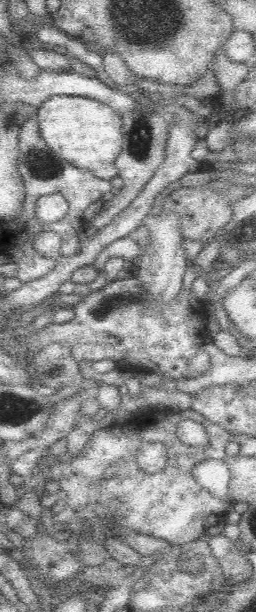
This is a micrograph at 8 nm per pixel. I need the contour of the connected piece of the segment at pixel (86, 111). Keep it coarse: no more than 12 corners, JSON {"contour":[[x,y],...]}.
{"contour":[[58,95],[36,117],[60,159],[118,175],[120,113]]}

